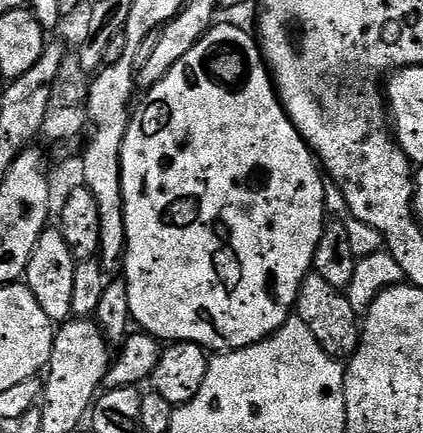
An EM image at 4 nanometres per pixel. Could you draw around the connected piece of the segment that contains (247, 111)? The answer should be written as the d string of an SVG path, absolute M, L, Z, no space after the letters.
M220 24L209 28L208 33L197 42L190 50L190 54L186 54L173 66L165 76L160 79L153 88L147 89L143 93L145 108L140 108L131 113L128 129L126 130L126 138L122 142L122 154L120 155L120 173L122 174L122 198L124 199L124 217L126 218L126 246L124 247L124 259L122 261L122 279L128 286L128 301L130 302L130 310L132 311L132 319L143 331L149 336L155 336L161 342L183 342L186 344L199 344L201 348L212 354L222 352L233 352L239 348L246 346L254 346L258 342L262 342L268 336L272 336L277 332L289 316L293 315L296 299L300 293L302 282L308 273L313 271L312 263L314 262L314 254L318 242L322 242L322 234L324 233L324 225L326 223L325 199L324 199L324 181L322 169L312 154L311 148L298 134L298 130L290 122L290 118L284 112L284 107L280 105L280 98L276 94L272 77L268 70L268 65L264 63L263 56L260 55L260 46L257 37L251 31L243 32L236 24Z

